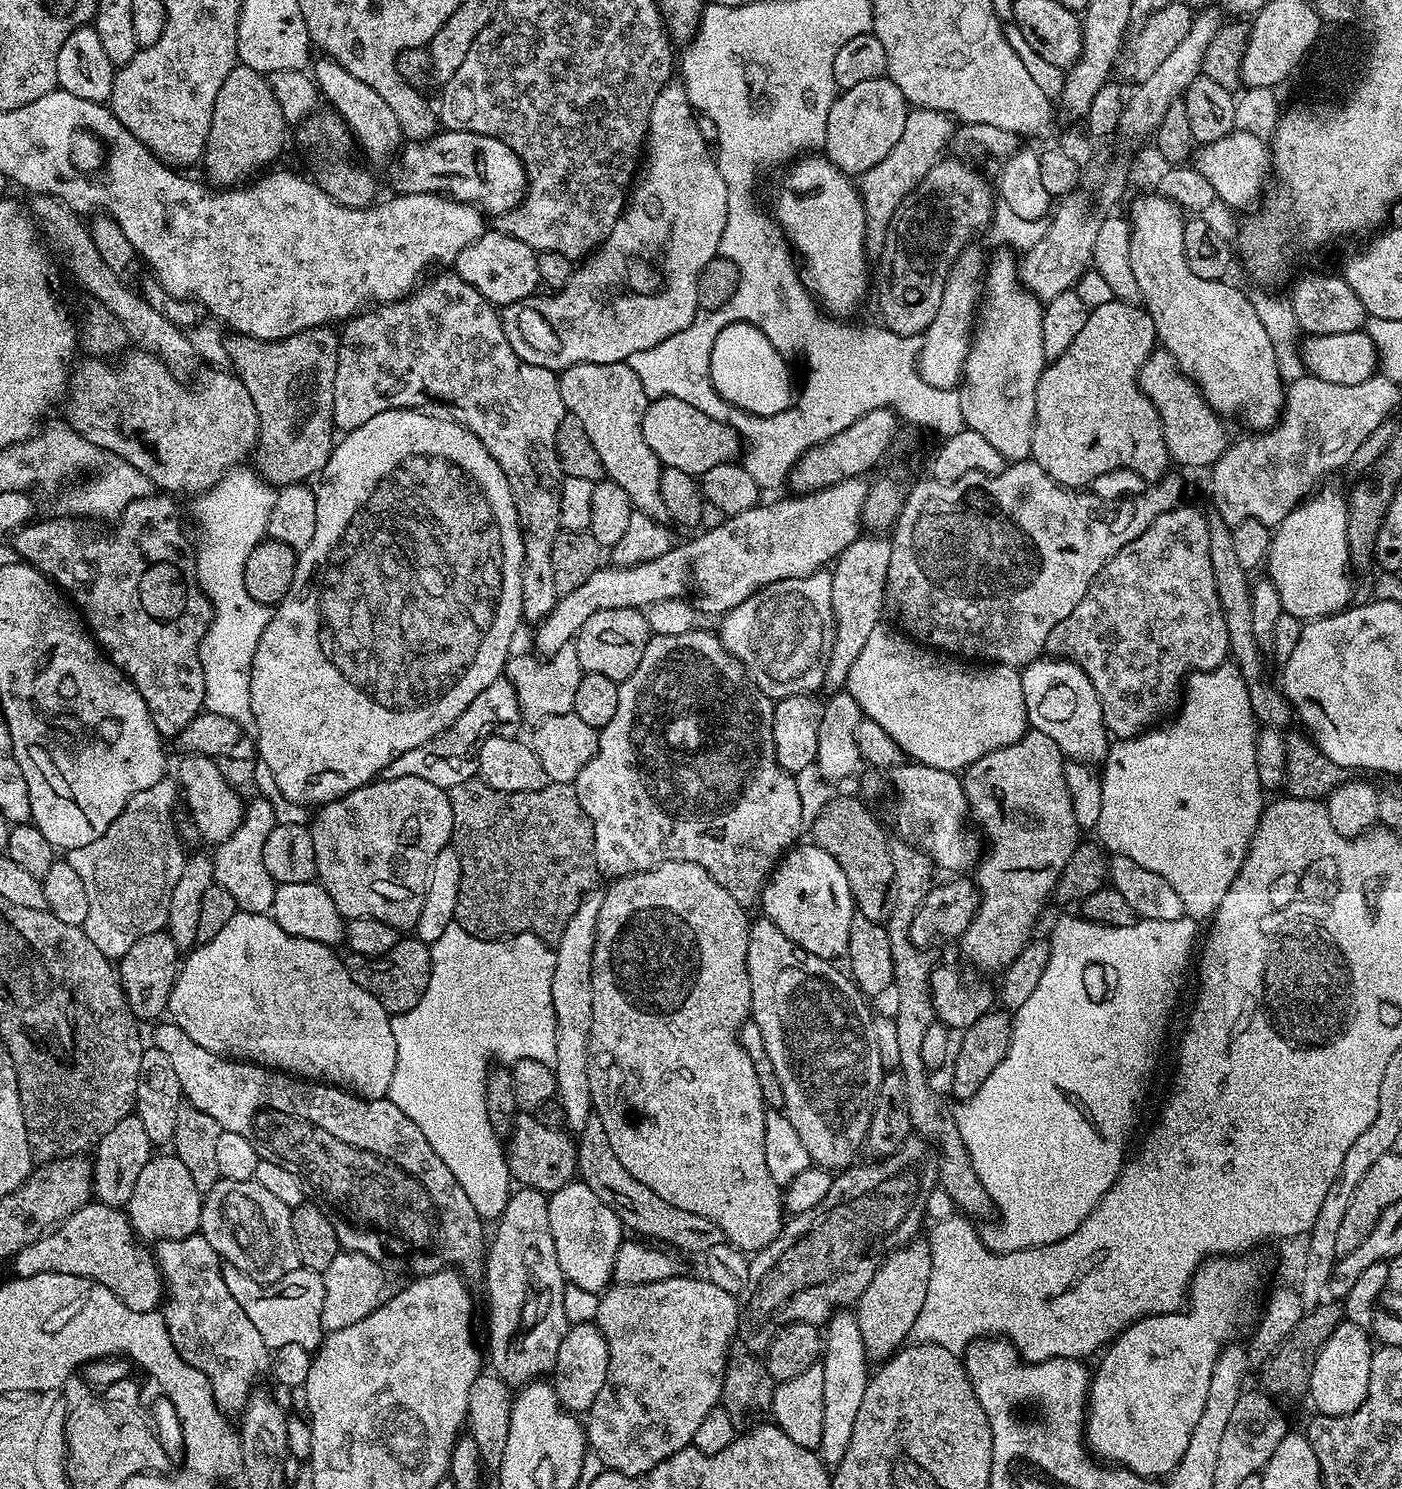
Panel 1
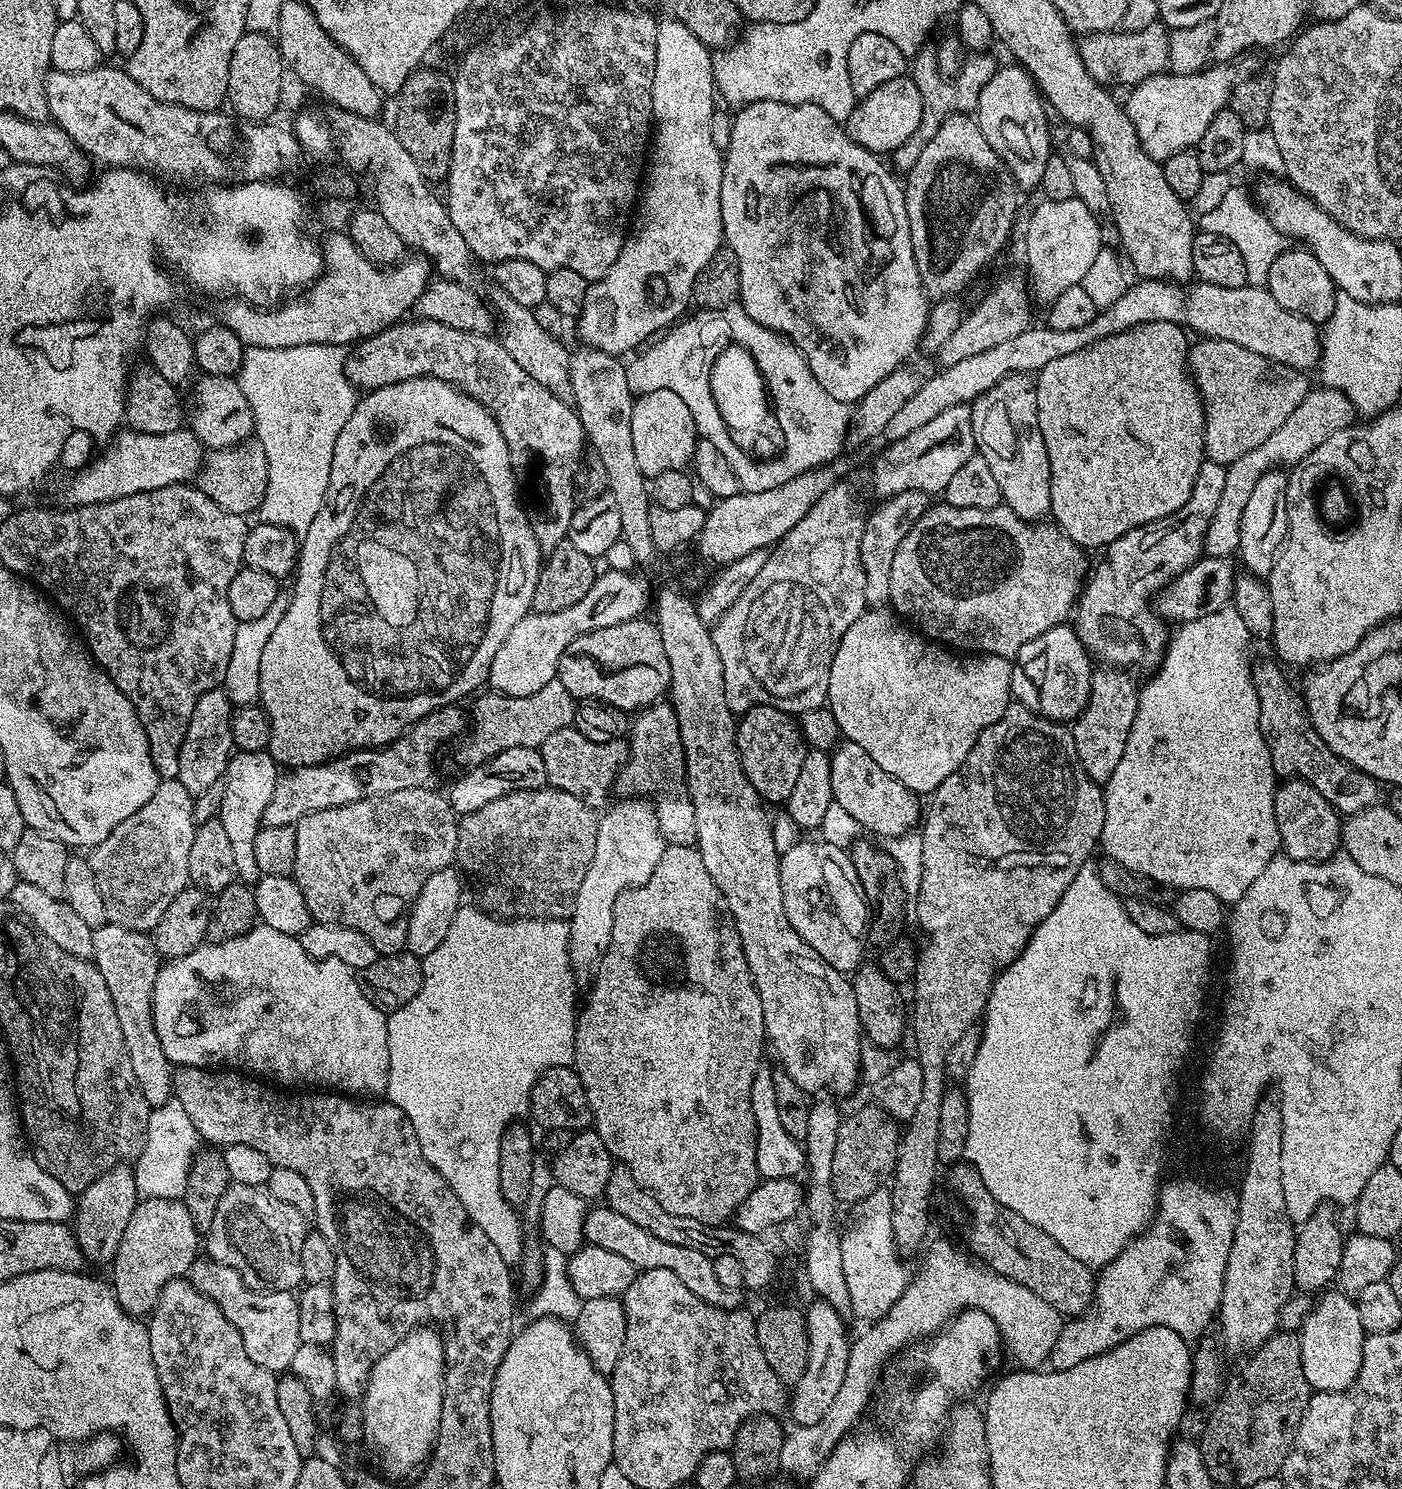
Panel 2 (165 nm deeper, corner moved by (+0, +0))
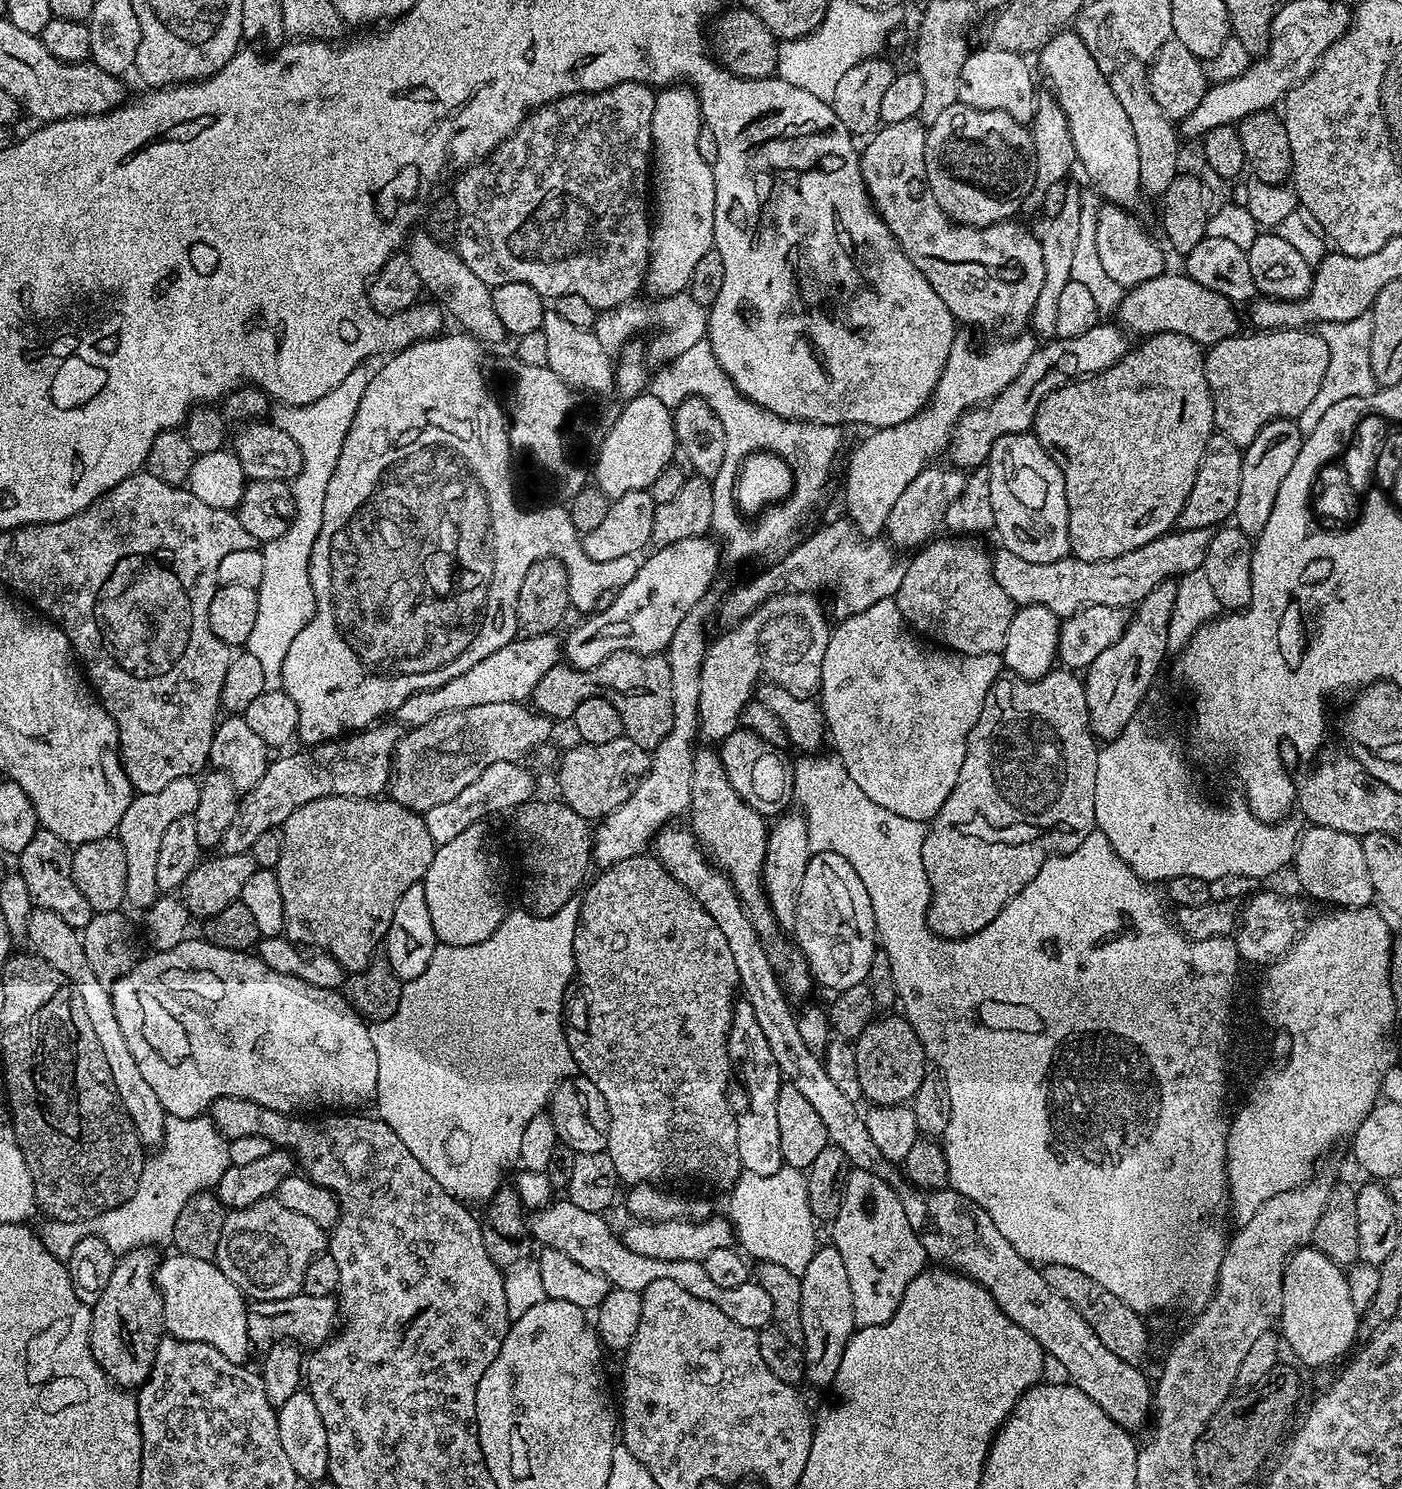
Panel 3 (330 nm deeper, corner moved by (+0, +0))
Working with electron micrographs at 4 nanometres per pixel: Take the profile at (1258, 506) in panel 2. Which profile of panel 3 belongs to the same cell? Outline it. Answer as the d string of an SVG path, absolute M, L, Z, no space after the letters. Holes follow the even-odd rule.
M1281 418L1266 422L1266 426L1262 426L1262 430L1258 430L1254 442L1250 442L1248 447L1243 449L1242 483L1238 485L1238 506L1234 513L1234 524L1248 536L1253 538L1259 536L1262 526L1266 526L1266 522L1270 520L1270 510L1274 508L1274 498L1278 498L1278 489L1282 486L1286 473L1290 471L1290 466L1294 466L1294 462L1298 458L1298 450L1302 450L1304 438L1305 433L1295 419Z

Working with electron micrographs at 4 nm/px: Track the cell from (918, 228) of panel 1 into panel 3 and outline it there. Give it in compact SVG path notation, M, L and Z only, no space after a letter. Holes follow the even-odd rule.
M959 102L948 105L938 118L934 118L927 125L926 135L924 137L924 157L926 158L926 178L928 179L928 188L934 194L938 206L948 215L949 220L957 224L965 224L971 228L988 228L992 224L997 224L1000 220L1007 220L1015 217L1021 211L1023 200L1031 192L1032 188L1032 134L1031 131L1021 121L1010 118L1002 110L978 110L971 108L968 104Z

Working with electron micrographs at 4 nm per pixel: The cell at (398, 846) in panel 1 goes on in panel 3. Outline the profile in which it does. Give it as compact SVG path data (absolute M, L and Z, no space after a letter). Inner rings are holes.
M327 796L298 806L282 827L282 858L278 858L274 871L282 890L283 935L294 944L329 952L344 967L345 973L360 972L373 963L375 956L372 955L388 935L398 898L402 898L410 886L421 883L426 870L430 870L438 845L432 841L423 815L391 798L359 800Z

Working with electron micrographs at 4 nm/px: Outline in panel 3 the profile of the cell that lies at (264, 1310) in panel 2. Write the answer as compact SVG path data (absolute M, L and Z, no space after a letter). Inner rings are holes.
M171 1254L159 1261L156 1265L156 1284L160 1287L162 1302L164 1303L164 1326L167 1335L173 1336L176 1340L185 1340L186 1342L202 1342L214 1346L230 1362L238 1365L245 1363L244 1355L250 1349L248 1339L248 1314L246 1311L246 1297L226 1274L211 1260L202 1258L190 1258L179 1254Z

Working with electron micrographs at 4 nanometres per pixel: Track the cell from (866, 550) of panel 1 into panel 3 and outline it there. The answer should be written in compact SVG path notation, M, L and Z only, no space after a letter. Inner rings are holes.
M929 466L924 468L918 474L918 478L914 478L914 482L910 482L910 486L906 486L906 490L902 490L898 502L894 502L894 510L890 510L888 515L886 536L897 549L919 549L939 533L936 531L941 531L946 518L946 510L950 510L954 498L958 498L958 494L962 494L962 486L966 479L965 473L961 469L955 466L947 467Z

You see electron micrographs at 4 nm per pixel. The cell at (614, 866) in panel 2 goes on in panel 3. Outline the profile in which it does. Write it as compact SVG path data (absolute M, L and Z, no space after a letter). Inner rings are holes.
M689 614L678 622L678 630L674 630L674 638L668 643L666 649L666 659L670 670L670 686L672 687L672 697L674 698L674 722L670 734L658 742L656 748L651 749L652 764L648 767L648 772L636 781L630 798L618 806L611 814L599 821L594 828L594 841L592 844L592 860L600 863L601 869L609 868L611 864L617 864L619 860L625 860L631 856L639 856L645 851L644 848L653 843L654 837L661 827L667 825L675 816L680 816L689 811L692 807L690 798L690 786L692 785L692 775L694 774L694 758L696 752L692 743L698 740L698 727L700 723L700 712L698 710L698 698L700 697L700 667L704 661L704 655L708 649L709 637L704 637L704 628L700 625L700 620L696 614Z

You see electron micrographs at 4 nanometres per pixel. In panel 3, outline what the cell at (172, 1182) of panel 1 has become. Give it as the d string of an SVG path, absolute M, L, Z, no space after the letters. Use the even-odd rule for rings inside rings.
M151 1247L134 1249L116 1261L110 1282L91 1306L90 1350L113 1384L136 1390L148 1380L156 1361L156 1351L166 1335L164 1303L156 1284L158 1256Z

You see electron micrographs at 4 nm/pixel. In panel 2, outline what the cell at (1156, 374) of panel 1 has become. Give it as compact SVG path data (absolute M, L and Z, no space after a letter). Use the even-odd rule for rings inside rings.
M1197 339L1189 347L1188 363L1204 401L1204 455L1225 466L1262 446L1310 390L1303 371L1262 358L1238 342Z

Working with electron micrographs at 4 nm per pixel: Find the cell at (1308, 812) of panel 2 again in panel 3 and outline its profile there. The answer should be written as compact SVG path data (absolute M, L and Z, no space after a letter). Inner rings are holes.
M1315 826L1305 827L1305 832L1301 831L1298 836L1296 845L1296 854L1294 857L1294 869L1296 868L1296 880L1313 896L1316 900L1325 900L1328 906L1336 908L1367 908L1373 903L1374 893L1372 891L1372 883L1370 882L1370 869L1366 866L1366 854L1362 854L1362 839L1358 836L1350 834L1342 834L1342 830L1330 830L1329 828L1317 828Z

